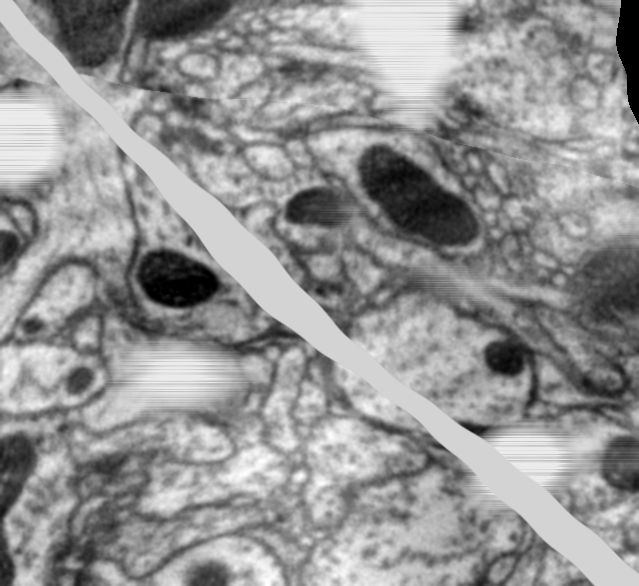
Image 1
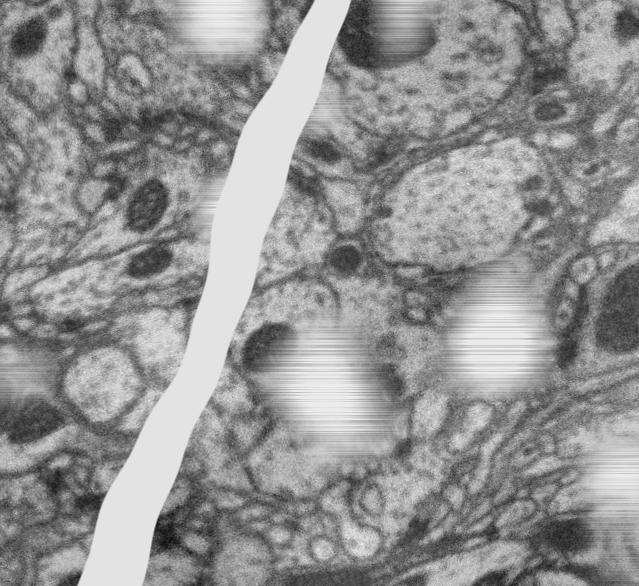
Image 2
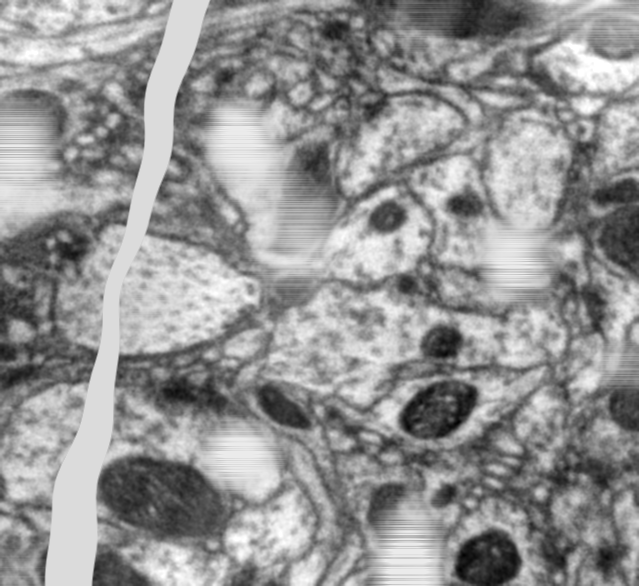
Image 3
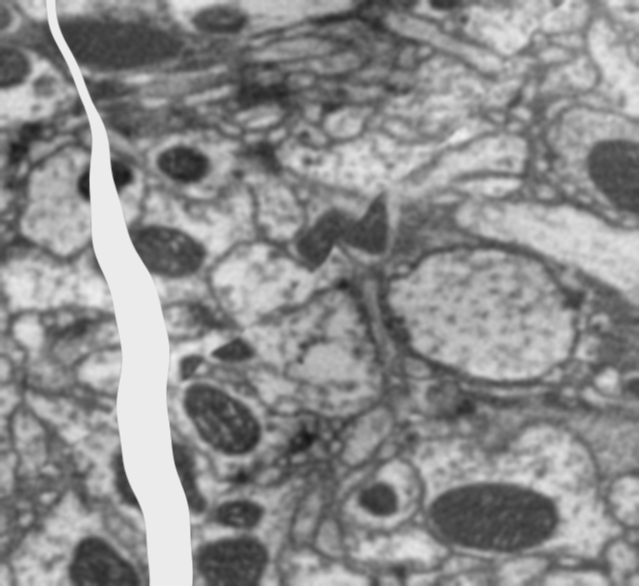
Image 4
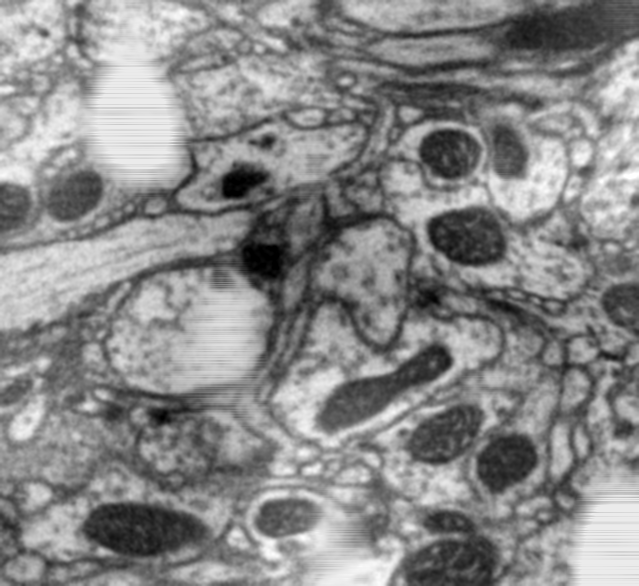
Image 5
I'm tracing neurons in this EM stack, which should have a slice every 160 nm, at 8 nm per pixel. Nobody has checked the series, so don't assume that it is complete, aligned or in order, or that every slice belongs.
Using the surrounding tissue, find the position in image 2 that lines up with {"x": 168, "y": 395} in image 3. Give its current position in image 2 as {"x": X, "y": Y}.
{"x": 400, "y": 126}

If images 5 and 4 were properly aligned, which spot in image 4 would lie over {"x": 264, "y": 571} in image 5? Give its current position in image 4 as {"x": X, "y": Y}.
{"x": 394, "y": 553}

